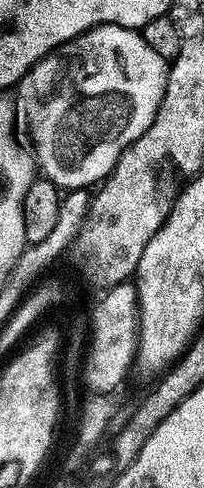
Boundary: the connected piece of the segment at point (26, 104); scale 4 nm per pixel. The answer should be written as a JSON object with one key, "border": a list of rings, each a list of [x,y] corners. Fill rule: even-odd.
{"border":[[[97,25],[80,35],[76,35],[71,41],[65,41],[60,48],[54,49],[48,55],[44,55],[35,63],[32,68],[18,80],[16,86],[16,113],[19,118],[26,120],[26,129],[30,132],[30,141],[34,144],[32,148],[33,156],[36,158],[37,168],[41,176],[47,181],[57,185],[59,190],[69,191],[72,189],[85,189],[87,187],[97,186],[106,180],[110,173],[116,167],[122,152],[128,148],[133,141],[140,139],[148,127],[152,127],[152,119],[156,119],[156,111],[162,102],[162,96],[166,90],[166,74],[168,72],[167,58],[156,55],[142,38],[141,32],[128,27],[119,25]]]}

